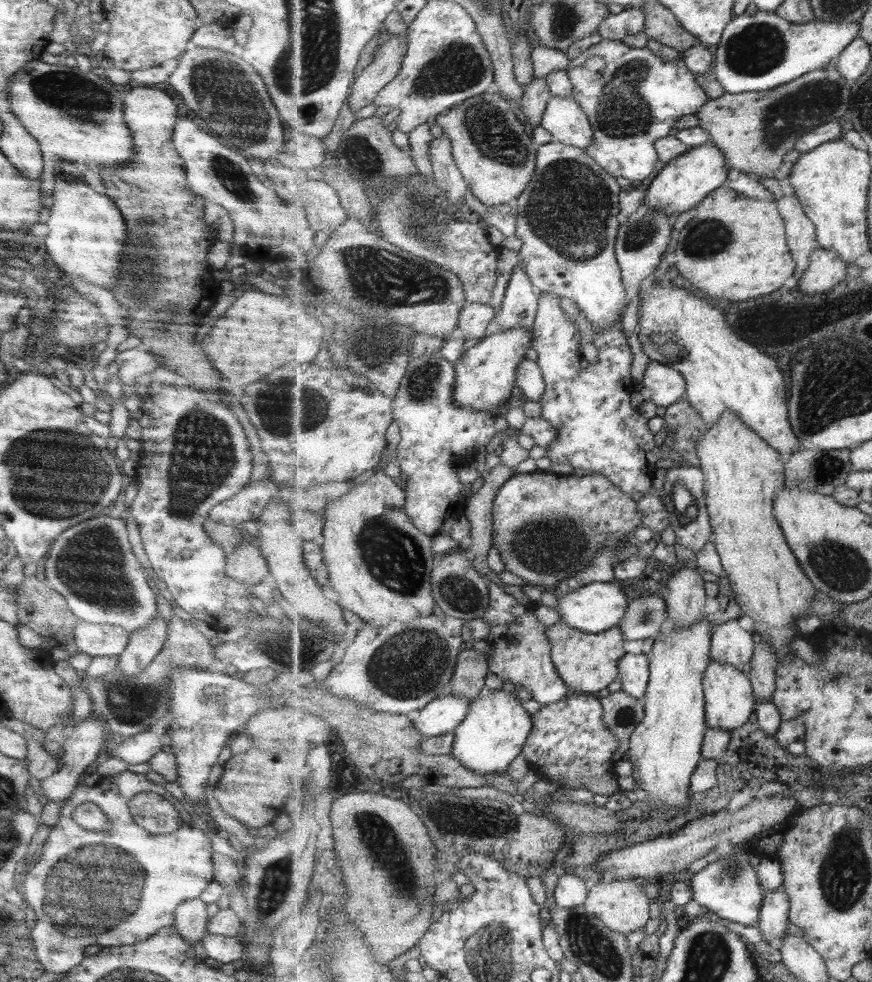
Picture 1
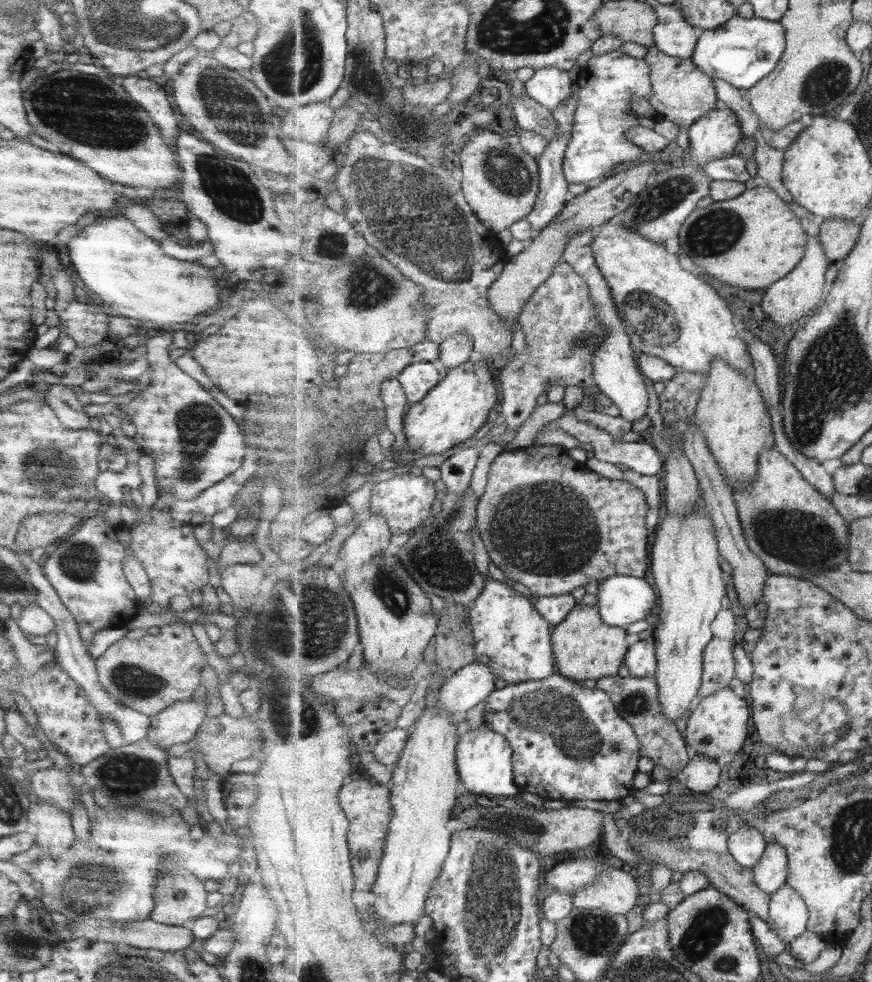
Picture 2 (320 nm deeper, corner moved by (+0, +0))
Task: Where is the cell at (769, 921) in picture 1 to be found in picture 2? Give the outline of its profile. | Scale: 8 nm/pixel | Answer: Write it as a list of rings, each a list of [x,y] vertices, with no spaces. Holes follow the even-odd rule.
[[[769,841],[765,852],[755,863],[752,869],[756,884],[765,890],[769,896],[773,896],[779,888],[788,883],[788,852],[787,849],[777,841]]]

